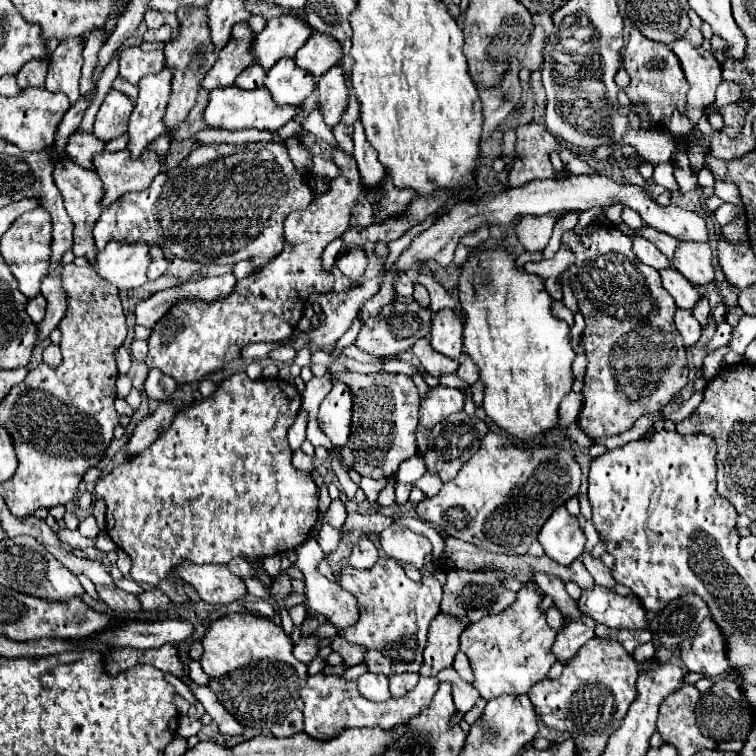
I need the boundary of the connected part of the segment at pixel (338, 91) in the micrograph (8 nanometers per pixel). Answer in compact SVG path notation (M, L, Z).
M331 67L325 71L317 85L319 91L319 109L325 117L327 127L335 127L341 121L341 115L347 107L347 83L341 67Z

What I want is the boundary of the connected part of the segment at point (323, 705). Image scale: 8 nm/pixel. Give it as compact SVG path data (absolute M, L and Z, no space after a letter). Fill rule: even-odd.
M323 673L311 675L305 683L305 687L301 689L301 699L305 703L305 707L303 707L305 733L317 741L329 741L349 727L379 727L379 729L389 731L391 727L405 723L409 717L415 717L423 707L427 707L431 703L431 697L437 691L437 685L439 685L437 679L431 679L431 677L419 679L419 683L411 691L411 695L405 695L399 699L391 697L389 701L373 703L373 701L367 701L365 697L361 697L355 683L345 683L335 675L323 675Z

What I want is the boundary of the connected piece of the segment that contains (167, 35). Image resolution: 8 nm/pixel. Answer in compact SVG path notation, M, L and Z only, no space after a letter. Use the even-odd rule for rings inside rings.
M165 23L163 27L159 27L159 29L149 29L145 35L143 35L143 39L145 41L163 41L163 43L167 43L169 39L171 39L171 27Z

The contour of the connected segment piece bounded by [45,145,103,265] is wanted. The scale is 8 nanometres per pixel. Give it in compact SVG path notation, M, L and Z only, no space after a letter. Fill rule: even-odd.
M55 145L45 147L45 151L51 155L51 161L53 161L53 165L55 165L55 171L53 171L55 185L59 187L59 191L61 191L61 195L63 195L63 201L65 201L65 209L67 209L69 217L71 217L73 223L75 223L75 231L73 231L73 237L75 237L73 253L75 253L75 255L81 255L81 257L87 257L89 263L93 265L93 263L95 263L97 247L95 247L91 229L93 229L93 223L97 221L97 217L99 217L99 213L101 213L101 203L99 203L99 201L101 201L101 197L103 197L103 185L101 185L99 177L95 175L95 171L79 167L79 165L73 163L67 155L61 155L61 157L59 157Z

